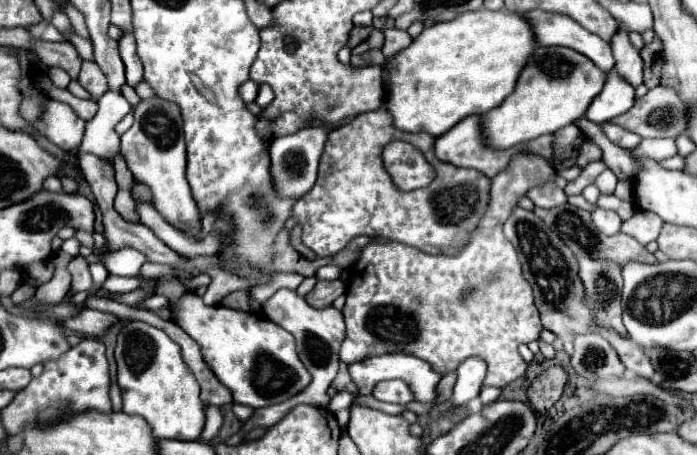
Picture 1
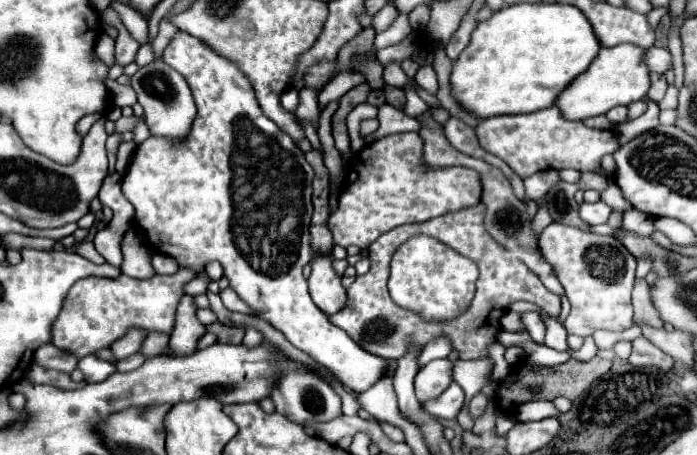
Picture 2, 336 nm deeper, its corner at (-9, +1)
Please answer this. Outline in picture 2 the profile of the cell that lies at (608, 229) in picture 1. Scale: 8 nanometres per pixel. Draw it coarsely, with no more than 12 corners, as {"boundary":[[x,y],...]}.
{"boundary":[[603,201],[581,203],[579,215],[589,225],[607,223],[611,207]]}

